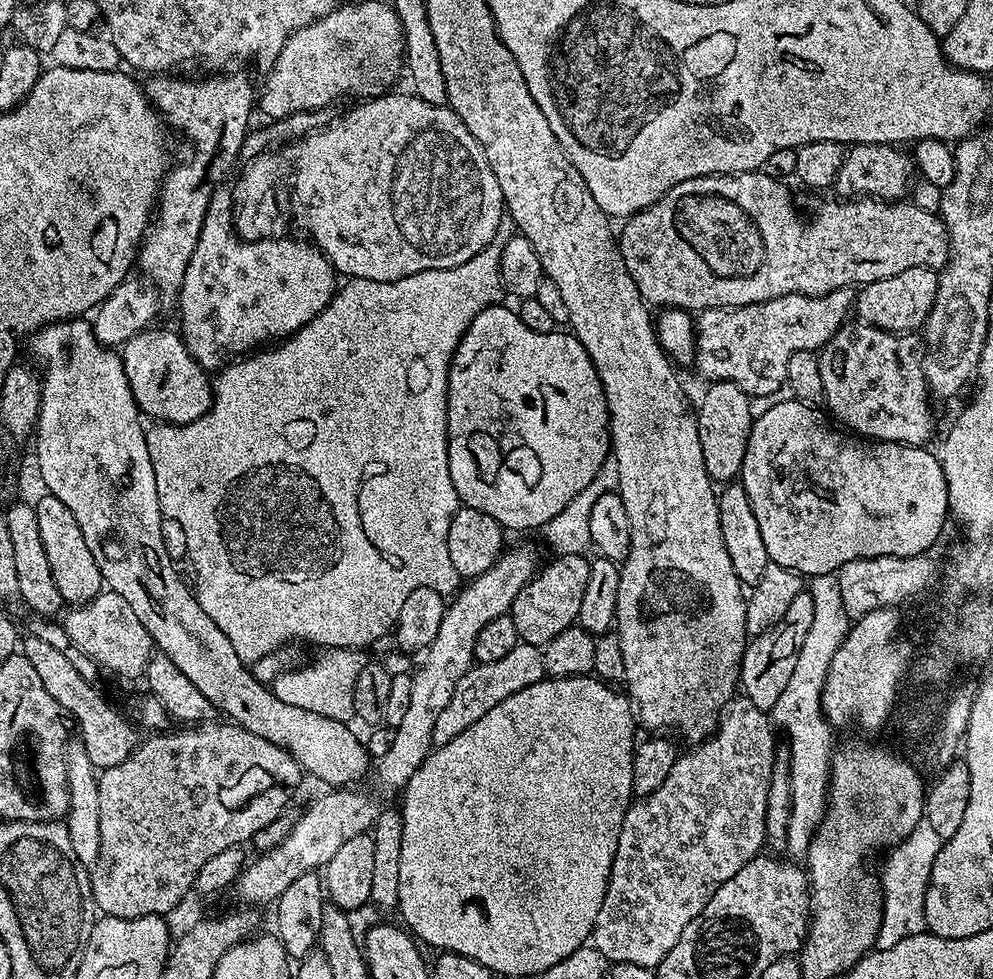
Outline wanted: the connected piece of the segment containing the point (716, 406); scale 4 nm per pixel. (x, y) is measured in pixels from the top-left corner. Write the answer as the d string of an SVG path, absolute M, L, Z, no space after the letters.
M717 380L707 385L704 397L700 400L700 409L695 409L698 426L698 442L702 442L702 462L706 462L706 474L714 482L732 482L745 471L748 456L748 439L752 436L753 401L738 385L732 381Z

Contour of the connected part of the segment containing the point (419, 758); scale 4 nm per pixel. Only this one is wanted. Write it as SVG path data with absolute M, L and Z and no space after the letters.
M511 548L501 555L494 566L490 566L490 570L486 570L486 574L471 577L445 607L437 637L423 653L424 661L421 662L420 669L412 672L410 706L395 729L390 754L379 757L382 791L399 793L408 785L410 778L414 778L414 770L422 766L434 747L432 735L438 714L446 710L446 702L450 702L454 694L456 681L461 680L468 669L473 667L474 642L482 626L494 618L509 615L514 598L518 598L522 586L526 586L536 575L538 563L536 564L535 554L528 548Z

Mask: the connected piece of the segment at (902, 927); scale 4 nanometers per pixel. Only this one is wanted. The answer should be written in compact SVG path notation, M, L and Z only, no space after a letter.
M929 823L921 824L911 832L902 843L891 852L880 870L881 899L883 900L883 922L875 945L880 949L890 949L914 934L927 929L925 922L926 890L929 886L930 874L933 873L934 861L943 844L942 839Z

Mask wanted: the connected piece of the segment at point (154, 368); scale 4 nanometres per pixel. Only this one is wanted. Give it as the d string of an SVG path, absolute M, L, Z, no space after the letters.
M156 327L134 334L134 338L122 346L126 378L145 417L153 416L153 421L165 424L189 424L212 409L213 381L206 369L188 353L179 331L167 332Z

